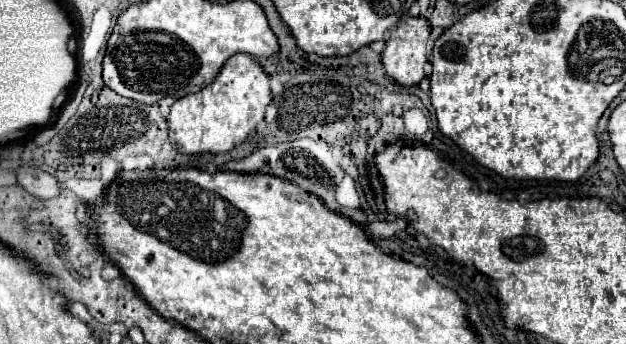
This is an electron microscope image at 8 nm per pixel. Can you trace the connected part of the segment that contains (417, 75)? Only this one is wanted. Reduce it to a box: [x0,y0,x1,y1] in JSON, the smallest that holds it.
[382,16,428,86]

